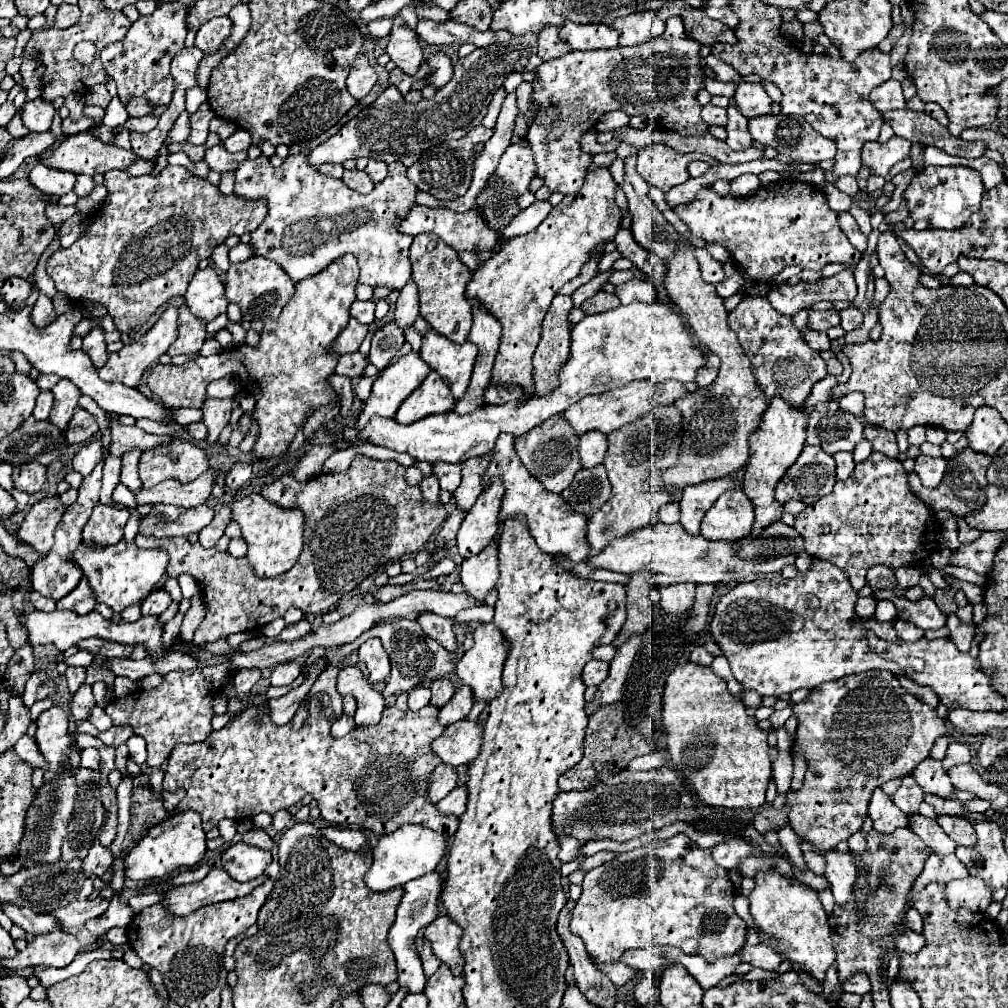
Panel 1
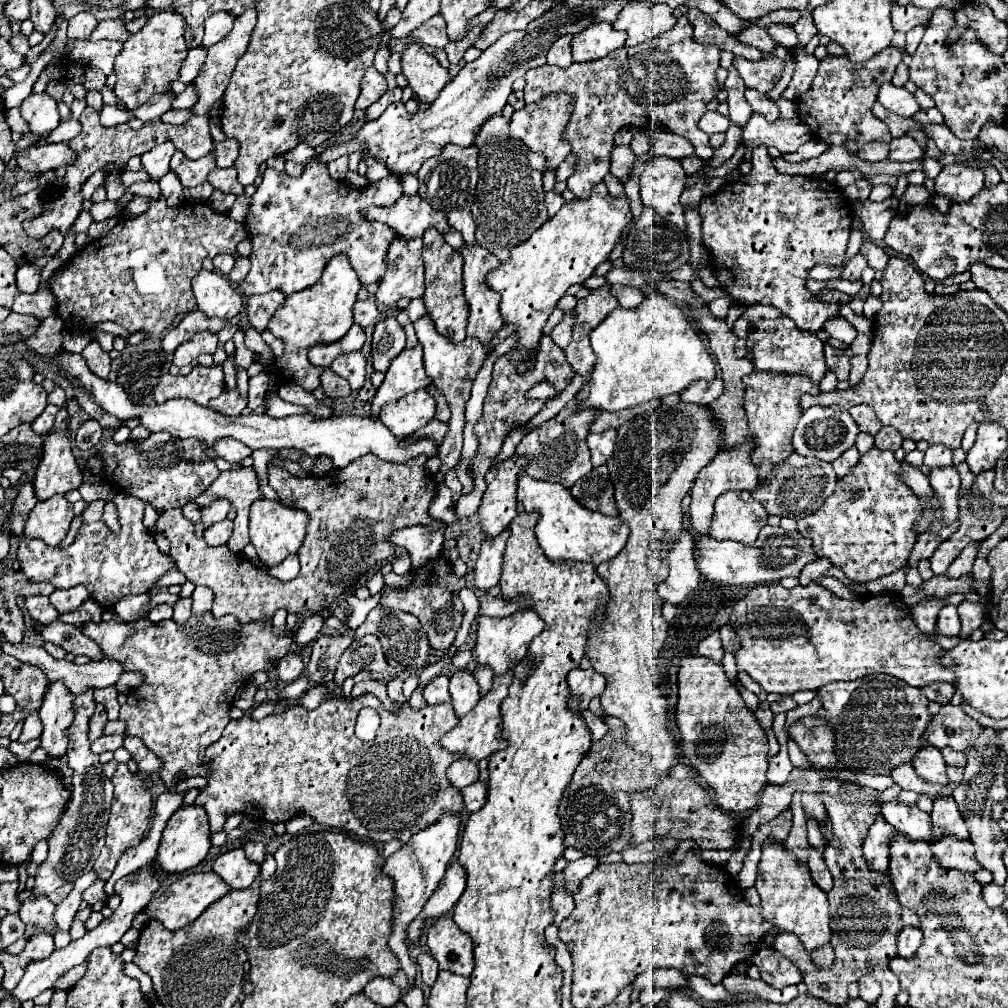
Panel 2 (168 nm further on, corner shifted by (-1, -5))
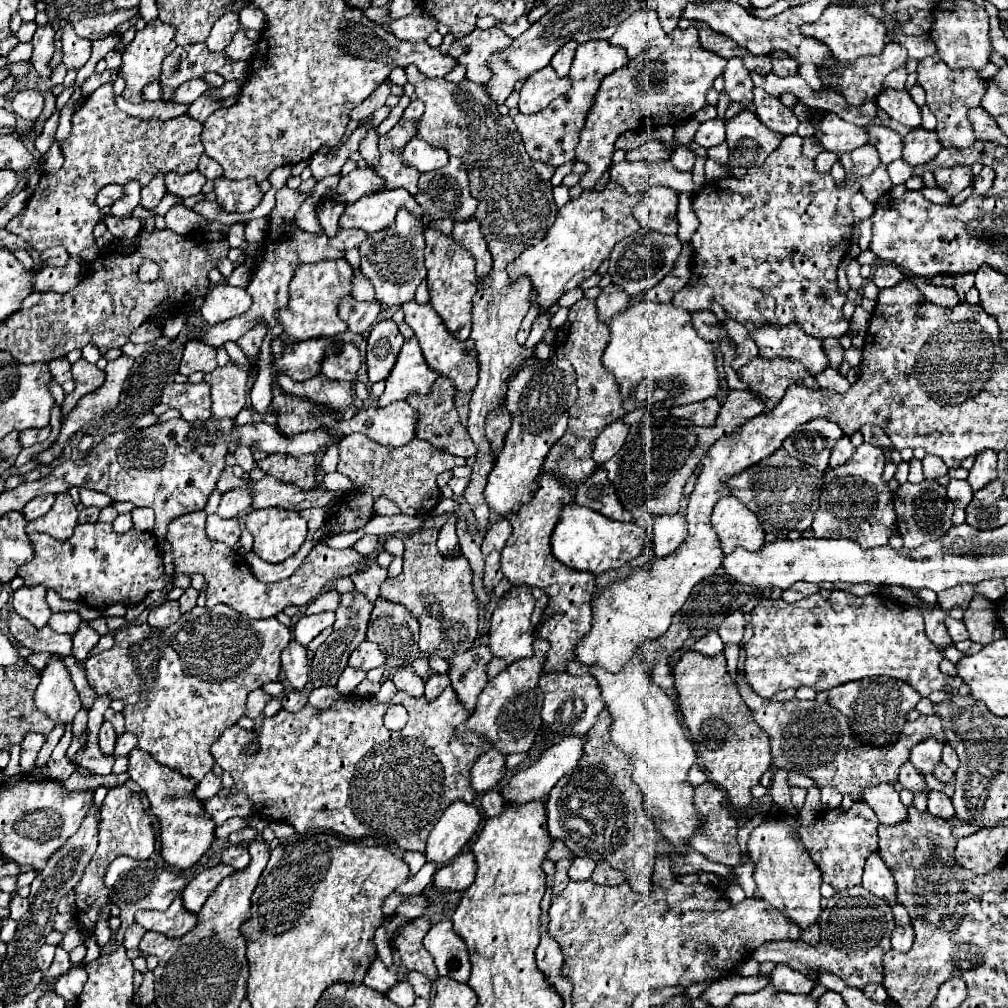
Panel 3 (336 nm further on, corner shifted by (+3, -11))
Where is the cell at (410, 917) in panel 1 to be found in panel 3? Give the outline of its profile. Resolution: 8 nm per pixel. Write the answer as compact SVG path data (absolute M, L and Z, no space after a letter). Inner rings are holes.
M459 854L453 862L443 866L433 880L433 888L437 892L463 892L465 888L471 886L475 878L475 864L473 864L473 854Z

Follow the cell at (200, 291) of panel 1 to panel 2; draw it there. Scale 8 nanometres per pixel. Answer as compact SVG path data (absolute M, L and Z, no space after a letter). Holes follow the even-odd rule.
M199 272L193 280L193 292L197 298L197 308L209 318L217 316L231 320L243 308L243 296L217 272Z

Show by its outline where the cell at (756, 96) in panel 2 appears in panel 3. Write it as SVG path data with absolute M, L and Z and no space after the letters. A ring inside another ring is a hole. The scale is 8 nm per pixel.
M763 88L753 90L753 104L757 110L757 118L769 128L779 134L795 134L799 120L791 112L791 108L783 106L779 98L767 94Z

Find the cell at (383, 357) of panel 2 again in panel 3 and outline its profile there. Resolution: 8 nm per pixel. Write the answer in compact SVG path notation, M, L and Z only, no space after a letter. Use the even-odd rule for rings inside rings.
M393 320L377 322L367 340L367 368L369 382L385 380L403 346L403 336Z

